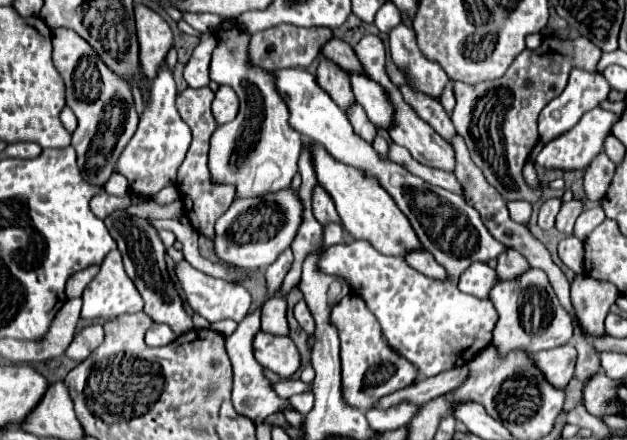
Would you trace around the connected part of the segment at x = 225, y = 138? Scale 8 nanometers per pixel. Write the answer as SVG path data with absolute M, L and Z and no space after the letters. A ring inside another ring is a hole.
M222 20L216 34L222 42L212 52L210 78L216 84L228 84L240 98L238 116L216 128L210 140L210 180L214 184L230 184L236 188L236 198L260 198L286 190L298 172L302 152L302 136L288 124L288 108L274 88L274 78L262 68L248 68L250 34L238 30L230 20Z

